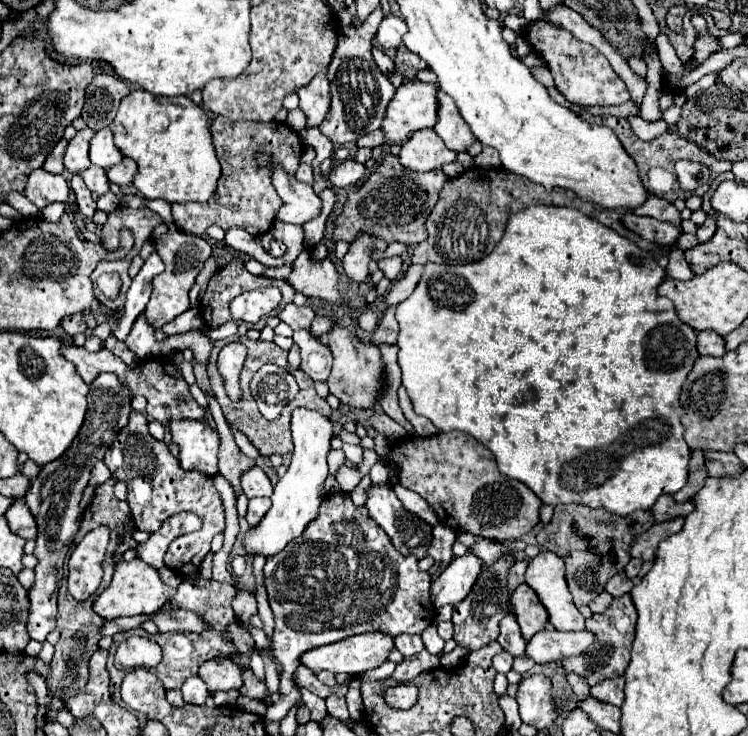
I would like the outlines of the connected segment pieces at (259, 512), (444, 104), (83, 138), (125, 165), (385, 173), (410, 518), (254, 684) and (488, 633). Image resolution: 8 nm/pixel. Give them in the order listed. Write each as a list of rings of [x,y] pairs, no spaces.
[[[252,498],[248,502],[248,514],[246,514],[248,524],[252,528],[258,526],[258,522],[264,518],[264,514],[270,510],[270,506],[272,506],[272,500],[270,498]]]
[[[438,92],[438,122],[434,130],[456,154],[464,152],[470,144],[476,142],[470,126],[466,126],[464,118],[460,116],[454,100],[444,92]]]
[[[84,128],[80,132],[76,132],[76,136],[68,142],[66,154],[64,154],[64,166],[68,172],[76,174],[80,170],[86,170],[92,166],[90,158],[88,158],[88,142],[96,132],[90,128]]]
[[[124,158],[120,164],[106,170],[110,182],[118,186],[130,186],[134,182],[134,174],[138,172],[138,164],[132,158]]]
[[[388,154],[378,162],[376,170],[370,178],[356,190],[348,192],[348,200],[340,216],[336,216],[334,240],[352,242],[358,232],[374,234],[386,242],[406,242],[408,246],[416,246],[426,240],[426,218],[430,210],[434,210],[438,202],[438,194],[442,186],[448,182],[448,176],[442,170],[430,172],[414,172],[402,168],[398,156]]]
[[[372,486],[370,492],[368,492],[366,508],[370,512],[370,518],[374,518],[374,522],[388,534],[388,538],[392,540],[396,550],[400,550],[402,554],[412,554],[418,560],[428,556],[428,546],[430,546],[430,538],[432,538],[432,526],[428,522],[420,520],[418,516],[414,516],[412,512],[408,512],[402,506],[402,502],[398,500],[398,496],[394,494],[392,486]]]
[[[244,668],[242,678],[244,678],[244,684],[242,684],[242,690],[240,690],[242,696],[254,698],[254,700],[266,700],[266,698],[268,698],[266,682],[260,680],[260,678],[256,678],[250,668]]]
[[[506,554],[504,560],[500,560],[492,566],[484,564],[482,574],[478,576],[478,582],[472,588],[472,592],[458,606],[454,606],[454,616],[452,616],[454,640],[458,646],[466,648],[468,652],[478,650],[478,648],[482,648],[498,638],[498,634],[500,634],[498,622],[504,618],[504,614],[508,610],[508,606],[506,606],[506,596],[508,596],[506,594],[508,592],[506,590],[506,574],[508,574],[508,568],[514,560],[516,558],[512,554]]]

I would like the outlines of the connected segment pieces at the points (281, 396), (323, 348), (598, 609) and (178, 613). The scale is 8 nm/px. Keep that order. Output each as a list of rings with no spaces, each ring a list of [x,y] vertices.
[[[272,364],[262,366],[250,384],[250,392],[254,400],[258,402],[258,410],[266,420],[276,420],[284,406],[298,394],[298,386],[292,374],[286,376],[286,386],[278,386],[278,370],[272,368]]]
[[[306,330],[294,332],[294,342],[298,344],[302,352],[302,370],[312,378],[312,380],[326,380],[332,368],[332,352],[326,344],[322,344],[318,338],[314,338]]]
[[[602,592],[598,598],[594,598],[594,600],[590,602],[590,610],[592,610],[594,614],[604,614],[604,610],[608,610],[608,606],[610,606],[612,600],[614,600],[612,594]]]
[[[162,610],[150,618],[160,632],[202,632],[206,624],[196,612],[186,610]]]

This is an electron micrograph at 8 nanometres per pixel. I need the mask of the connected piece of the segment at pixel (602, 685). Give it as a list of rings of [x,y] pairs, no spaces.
[[[616,676],[616,678],[608,678],[608,680],[598,682],[598,686],[590,688],[590,694],[596,700],[610,702],[614,706],[622,706],[622,702],[624,702],[624,676]]]

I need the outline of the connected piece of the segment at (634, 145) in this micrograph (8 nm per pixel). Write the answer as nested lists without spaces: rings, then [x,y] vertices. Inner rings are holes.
[[[584,114],[584,118],[592,120],[592,122],[596,122],[596,124],[604,124],[604,126],[608,126],[608,128],[612,128],[614,134],[618,136],[618,140],[622,142],[622,146],[626,148],[628,156],[638,164],[640,178],[642,178],[642,182],[644,182],[644,188],[646,188],[646,190],[652,190],[656,196],[666,198],[666,200],[670,200],[670,202],[674,202],[676,198],[688,198],[688,196],[690,196],[690,192],[680,190],[678,184],[676,184],[676,178],[674,178],[674,162],[678,162],[678,160],[698,160],[698,162],[704,162],[704,164],[710,168],[712,178],[716,178],[720,172],[732,170],[732,162],[714,158],[712,154],[708,154],[706,150],[702,150],[700,146],[696,146],[694,142],[682,138],[682,136],[676,134],[676,132],[664,132],[662,136],[658,136],[658,138],[654,138],[654,140],[650,140],[650,142],[644,142],[644,140],[640,140],[640,138],[632,132],[628,120],[624,120],[624,118],[592,116],[592,114]],[[660,174],[668,174],[668,182],[656,182],[656,178],[658,178]],[[654,186],[656,186],[656,188],[654,188]]]

